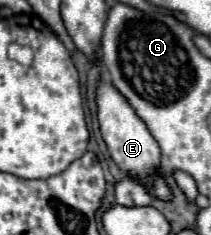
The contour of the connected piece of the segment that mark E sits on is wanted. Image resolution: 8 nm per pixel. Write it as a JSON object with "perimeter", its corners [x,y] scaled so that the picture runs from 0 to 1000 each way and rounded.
{"perimeter":[[[493,332],[455,366],[455,451],[464,451],[474,562],[483,562],[483,587],[512,621],[531,681],[569,706],[578,732],[626,740],[635,757],[682,757],[692,723],[730,723],[758,698],[758,621],[720,587],[682,511],[664,511],[645,468],[559,391],[559,374],[521,340],[493,340]]]}

